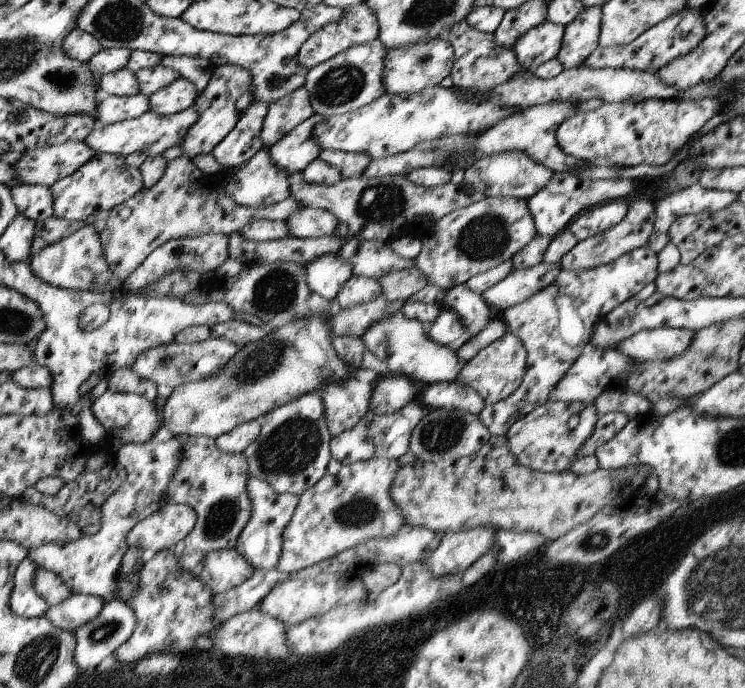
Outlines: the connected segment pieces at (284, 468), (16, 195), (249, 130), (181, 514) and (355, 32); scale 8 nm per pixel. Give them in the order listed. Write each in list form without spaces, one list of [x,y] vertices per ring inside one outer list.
[[[303,394],[297,400],[273,408],[260,418],[257,438],[242,452],[247,462],[247,472],[268,482],[277,494],[300,495],[325,475],[330,459],[329,439],[319,394]]]
[[[24,185],[10,188],[18,214],[34,222],[41,222],[53,214],[51,188],[45,185]]]
[[[254,100],[253,104],[239,116],[231,132],[228,132],[221,142],[215,144],[210,153],[224,171],[246,163],[262,148],[259,132],[266,112],[267,103]]]
[[[167,502],[147,518],[139,520],[125,534],[126,548],[139,548],[144,553],[172,550],[193,528],[196,514],[181,502]]]
[[[361,1],[351,8],[345,9],[345,14],[337,20],[337,22],[329,22],[309,35],[309,38],[299,47],[296,59],[299,61],[304,71],[311,67],[317,66],[320,62],[325,62],[328,58],[333,58],[335,54],[343,50],[347,50],[350,46],[357,46],[357,44],[365,44],[378,38],[379,25],[375,20],[375,14],[371,12],[371,8]]]

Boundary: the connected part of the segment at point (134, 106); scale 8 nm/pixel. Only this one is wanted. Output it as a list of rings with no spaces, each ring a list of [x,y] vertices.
[[[137,93],[131,96],[108,95],[95,106],[98,124],[113,124],[141,116],[147,109],[148,97]]]

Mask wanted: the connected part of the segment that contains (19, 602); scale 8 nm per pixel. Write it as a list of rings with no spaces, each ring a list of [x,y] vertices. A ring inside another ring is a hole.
[[[26,555],[22,558],[13,575],[13,590],[9,593],[9,608],[13,614],[21,617],[44,616],[48,605],[33,590],[33,572],[37,566]]]

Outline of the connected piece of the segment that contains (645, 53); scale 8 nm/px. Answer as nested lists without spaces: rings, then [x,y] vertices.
[[[686,6],[681,12],[657,22],[649,30],[645,30],[639,38],[623,46],[597,47],[585,60],[581,66],[585,68],[604,69],[627,69],[638,70],[639,72],[653,72],[669,64],[673,58],[690,54],[691,50],[703,40],[705,36],[705,24],[703,24],[703,13],[701,8],[691,8]]]

